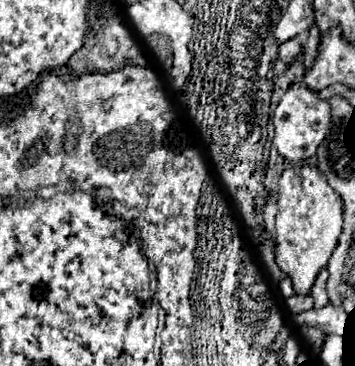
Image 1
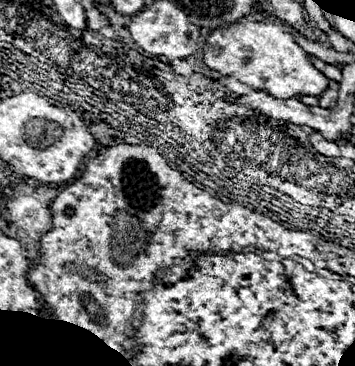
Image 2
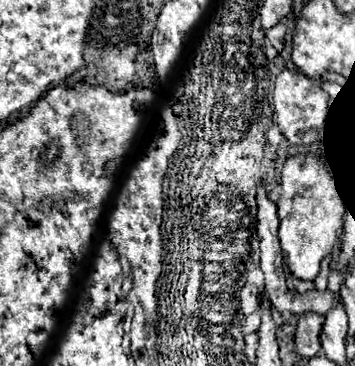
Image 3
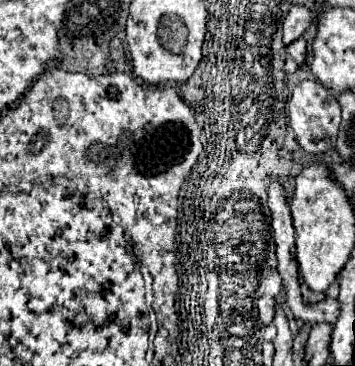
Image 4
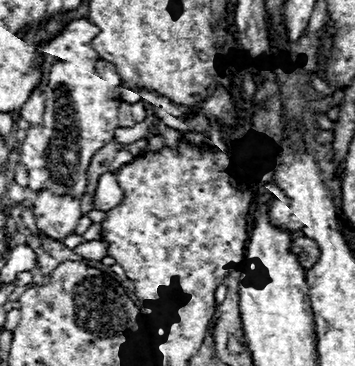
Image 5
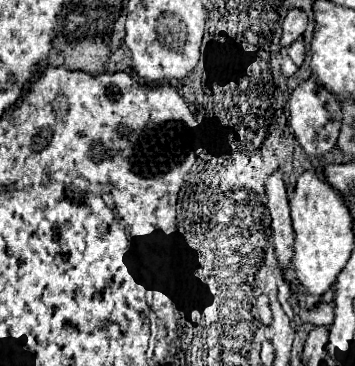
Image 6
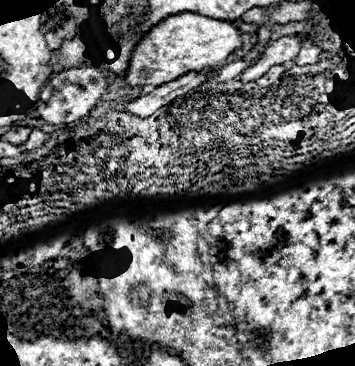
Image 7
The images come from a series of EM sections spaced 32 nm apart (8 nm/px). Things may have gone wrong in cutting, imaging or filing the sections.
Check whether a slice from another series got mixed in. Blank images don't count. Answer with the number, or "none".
5

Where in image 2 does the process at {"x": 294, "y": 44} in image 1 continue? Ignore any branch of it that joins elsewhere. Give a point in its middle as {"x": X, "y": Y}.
{"x": 95, "y": 18}

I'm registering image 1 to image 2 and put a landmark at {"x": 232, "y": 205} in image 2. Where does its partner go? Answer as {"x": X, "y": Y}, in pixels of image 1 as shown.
{"x": 191, "y": 232}

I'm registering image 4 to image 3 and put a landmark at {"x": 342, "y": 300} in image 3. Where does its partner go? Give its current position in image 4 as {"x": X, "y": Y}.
{"x": 354, "y": 307}

